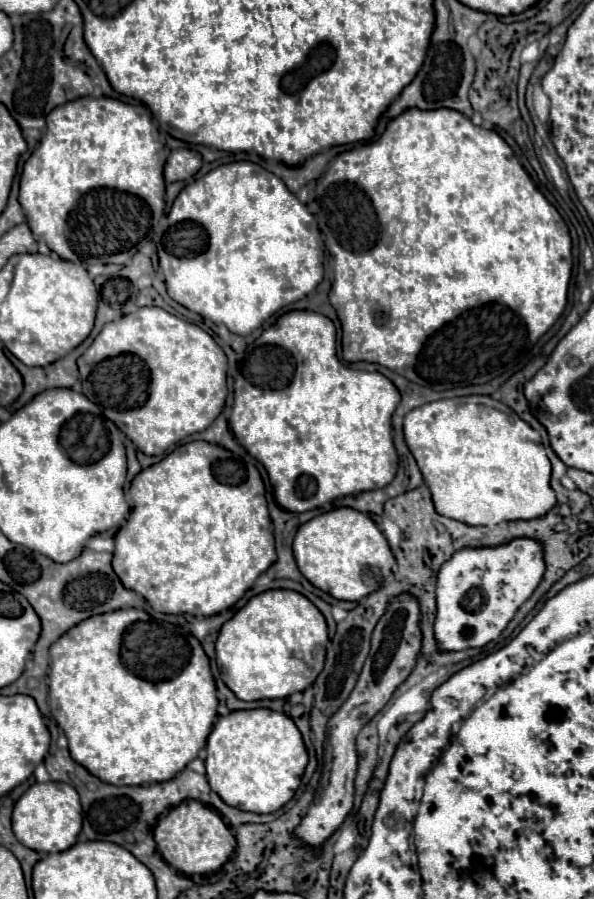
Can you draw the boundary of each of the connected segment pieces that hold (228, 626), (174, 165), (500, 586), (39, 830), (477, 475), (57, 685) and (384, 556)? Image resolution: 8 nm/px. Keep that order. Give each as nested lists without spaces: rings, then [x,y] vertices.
[[[272,589],[272,591],[264,591],[256,597],[252,597],[230,621],[226,621],[220,629],[220,635],[216,639],[216,665],[220,667],[220,675],[222,681],[228,685],[228,689],[242,701],[258,701],[258,699],[286,699],[292,693],[304,691],[308,685],[314,683],[314,679],[318,677],[318,673],[322,671],[324,665],[324,655],[326,655],[326,641],[328,641],[328,629],[326,629],[326,621],[324,615],[316,609],[316,605],[312,601],[308,601],[304,595],[296,593],[296,591],[288,591],[288,589]]]
[[[174,149],[164,165],[164,179],[166,183],[184,181],[198,173],[202,167],[202,155],[192,149]]]
[[[522,539],[502,545],[502,549],[462,549],[462,553],[454,553],[454,557],[438,571],[436,581],[434,639],[438,651],[476,649],[494,641],[516,615],[518,607],[534,593],[544,569],[546,565],[542,565],[542,549],[538,549],[538,541]]]
[[[36,783],[14,805],[12,829],[18,841],[38,853],[60,853],[70,849],[82,829],[82,807],[78,793],[68,783]]]
[[[468,395],[426,403],[412,409],[404,417],[404,437],[432,493],[436,511],[448,519],[466,523],[470,527],[498,525],[544,517],[556,505],[556,493],[550,487],[552,465],[544,451],[540,433],[522,421],[502,401],[488,395]]]
[[[120,609],[114,613],[104,613],[98,617],[90,617],[90,621],[82,621],[70,629],[70,633],[64,633],[52,647],[50,647],[50,673],[48,673],[48,687],[50,687],[50,711],[64,731],[68,739],[70,755],[76,763],[86,767],[94,777],[100,781],[106,781],[110,785],[148,785],[148,783],[160,783],[172,779],[178,771],[182,771],[192,759],[198,757],[200,749],[206,745],[206,739],[212,731],[212,725],[216,721],[216,685],[210,671],[210,661],[200,647],[198,639],[190,633],[174,635],[168,629],[164,629],[156,621],[156,635],[154,625],[150,621],[150,615],[140,609]]]
[[[348,507],[328,511],[304,523],[294,537],[294,557],[300,573],[314,587],[342,601],[358,601],[374,593],[396,563],[390,545],[376,523],[368,515]]]

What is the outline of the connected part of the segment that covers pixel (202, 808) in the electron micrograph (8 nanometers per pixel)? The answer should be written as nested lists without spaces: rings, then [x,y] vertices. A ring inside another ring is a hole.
[[[194,799],[182,801],[170,809],[166,817],[160,817],[154,829],[154,841],[164,861],[184,875],[206,875],[218,871],[230,859],[236,847],[236,839],[222,821],[220,813]]]

